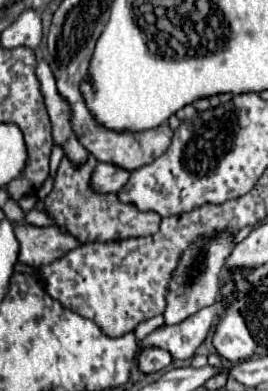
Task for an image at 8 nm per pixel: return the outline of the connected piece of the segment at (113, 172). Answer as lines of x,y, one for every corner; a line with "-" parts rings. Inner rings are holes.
98,163
90,177
90,187
96,193
118,193
124,187
124,183
128,181
128,177
130,177
130,173
116,165

